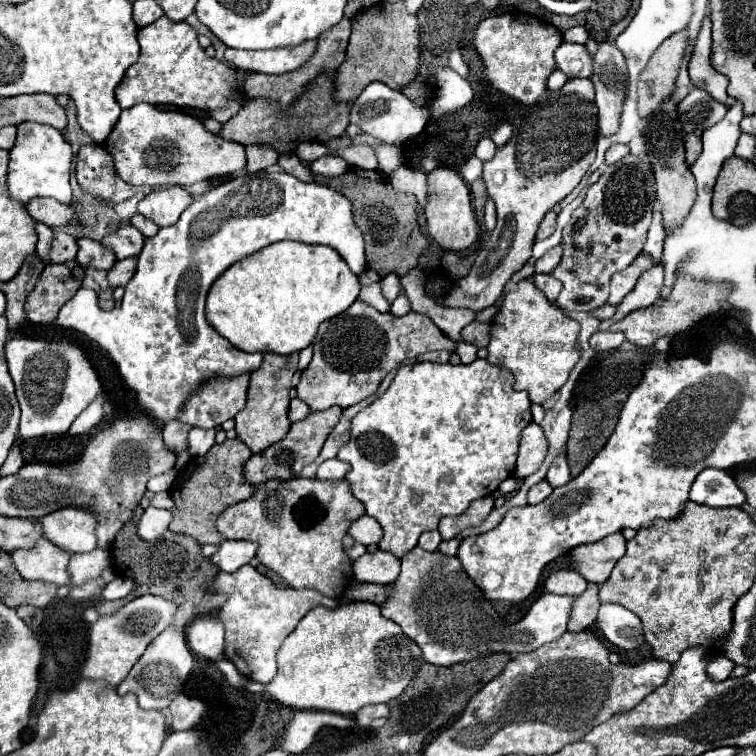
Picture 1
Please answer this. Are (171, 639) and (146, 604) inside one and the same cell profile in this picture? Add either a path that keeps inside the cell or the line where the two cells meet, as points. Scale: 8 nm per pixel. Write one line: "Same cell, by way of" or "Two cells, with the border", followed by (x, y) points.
Two cells, with the border (129, 674), (133, 665), (147, 650), (149, 643), (152, 643), (161, 633), (164, 633), (172, 624), (176, 623), (174, 616), (177, 612), (178, 604)

